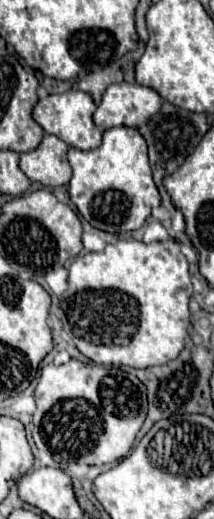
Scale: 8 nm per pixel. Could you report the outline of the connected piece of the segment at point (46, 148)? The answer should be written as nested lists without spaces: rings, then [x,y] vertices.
[[[45,134],[43,142],[35,150],[21,154],[19,166],[21,166],[21,170],[25,172],[25,176],[31,182],[41,182],[43,186],[53,186],[53,188],[63,186],[63,184],[67,184],[71,180],[71,166],[67,162],[67,150],[69,150],[69,146],[63,140],[59,140],[57,136]]]

